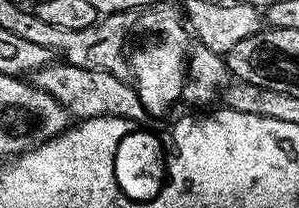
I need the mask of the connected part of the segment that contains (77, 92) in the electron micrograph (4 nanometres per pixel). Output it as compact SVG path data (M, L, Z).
M50 62L38 72L32 73L31 83L39 90L51 94L51 98L55 98L55 102L62 104L69 111L70 117L76 118L78 121L100 116L114 116L140 122L147 116L145 107L141 105L139 94L135 94L133 87L127 82L115 78L109 72L87 70L83 66L64 62Z

